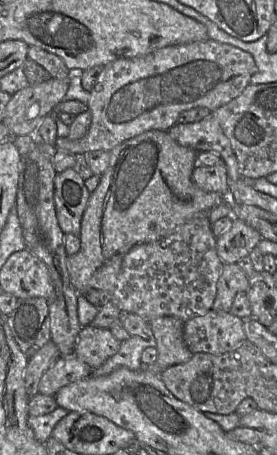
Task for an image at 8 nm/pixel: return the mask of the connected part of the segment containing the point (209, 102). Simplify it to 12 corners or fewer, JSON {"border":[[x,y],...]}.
{"border":[[212,39],[104,66],[72,155],[239,96],[257,65]]}

